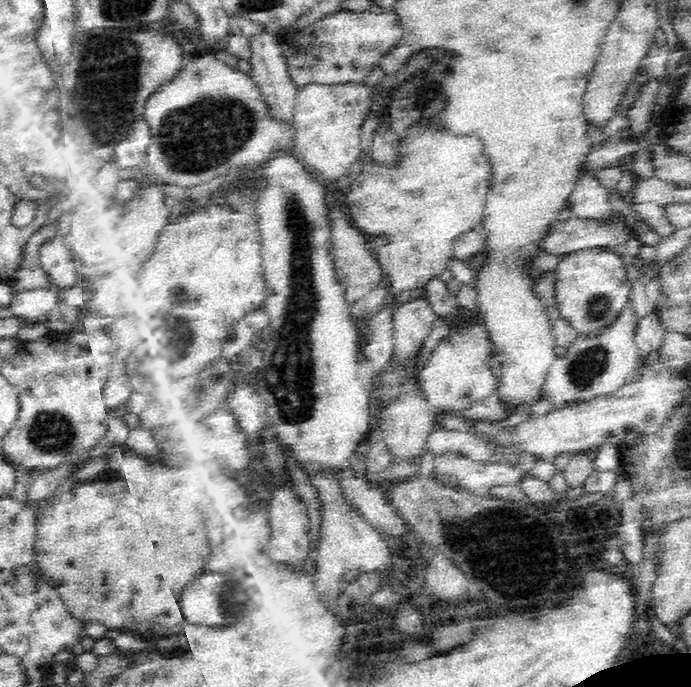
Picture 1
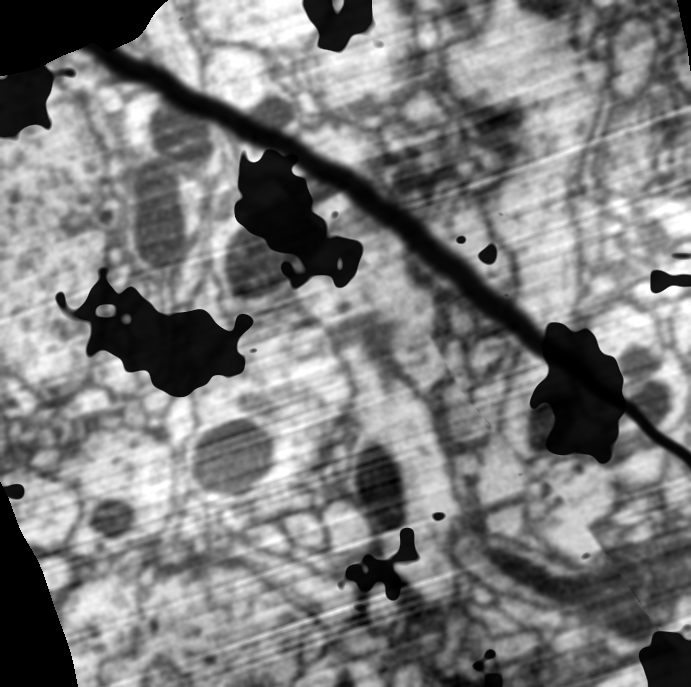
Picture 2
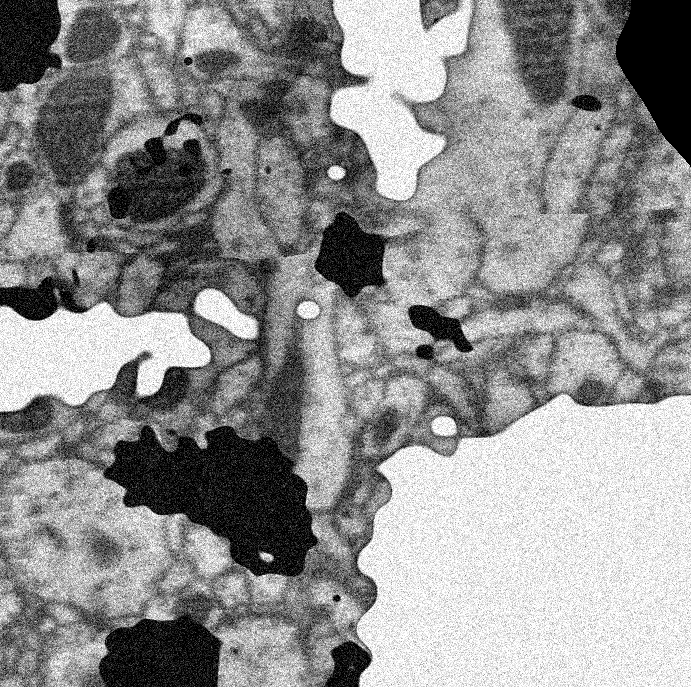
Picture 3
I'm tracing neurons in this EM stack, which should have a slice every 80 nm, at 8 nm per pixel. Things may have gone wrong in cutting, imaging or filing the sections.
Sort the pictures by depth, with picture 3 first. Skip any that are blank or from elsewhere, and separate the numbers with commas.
3, 1, 2

